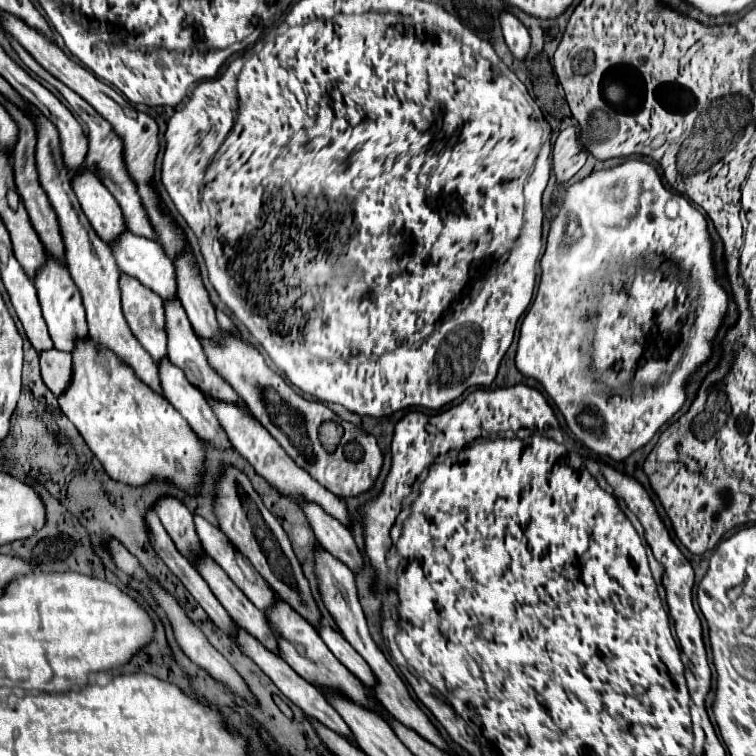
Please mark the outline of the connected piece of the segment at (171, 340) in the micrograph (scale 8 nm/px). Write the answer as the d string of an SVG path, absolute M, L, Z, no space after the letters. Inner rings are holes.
M178 300L166 304L166 324L168 324L166 330L168 330L168 354L170 354L170 362L184 372L188 382L192 386L200 388L206 396L216 398L216 400L224 400L224 402L232 402L232 404L240 406L242 410L246 410L250 414L250 410L244 406L242 398L232 390L232 386L228 386L228 382L224 382L224 378L220 378L220 374L216 374L216 370L212 370L212 366L208 366L208 358L206 358L200 342L196 340L196 336L192 332L192 326L188 322L188 316L184 314L184 308L182 308L182 304Z

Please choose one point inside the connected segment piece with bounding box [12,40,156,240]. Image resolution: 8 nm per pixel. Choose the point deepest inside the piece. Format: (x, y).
(104, 158)

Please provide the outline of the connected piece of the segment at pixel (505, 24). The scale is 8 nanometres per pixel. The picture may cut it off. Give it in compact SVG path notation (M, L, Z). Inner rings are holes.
M504 10L504 12L500 12L500 28L502 28L504 40L510 48L510 52L522 60L530 48L530 34L524 28L524 24L514 14Z

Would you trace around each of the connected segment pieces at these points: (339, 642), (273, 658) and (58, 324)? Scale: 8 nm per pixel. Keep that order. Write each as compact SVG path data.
M322 626L320 628L320 638L324 640L324 644L332 650L332 654L356 676L360 678L366 686L376 686L376 676L372 676L372 670L368 670L368 664L364 662L364 658L360 658L360 654L356 654L356 650L342 638L342 634L334 632L330 626Z
M238 628L236 642L238 642L238 648L240 648L248 658L252 658L252 660L262 668L262 672L274 680L274 684L280 688L280 692L282 692L286 698L290 698L298 708L302 708L308 716L314 716L316 720L324 722L330 730L336 730L338 734L342 734L342 736L354 740L354 734L348 730L348 724L346 724L346 722L340 718L340 714L326 702L326 698L320 694L320 690L314 688L310 682L304 682L304 678L300 678L280 656L268 652L264 646L260 646L260 642L258 642L256 638L252 638L252 636L250 636L246 630L242 630L242 628Z
M48 256L48 262L36 274L34 284L38 288L42 316L48 324L48 332L50 332L50 338L54 342L54 348L64 350L64 352L72 352L74 342L84 340L88 336L88 332L86 332L86 316L84 316L82 298L80 298L76 284L72 282L72 278L68 274L68 268Z

